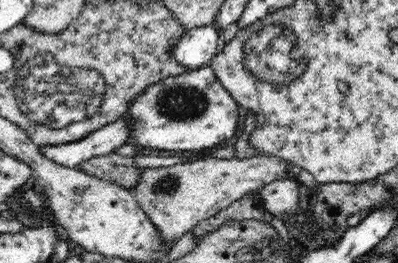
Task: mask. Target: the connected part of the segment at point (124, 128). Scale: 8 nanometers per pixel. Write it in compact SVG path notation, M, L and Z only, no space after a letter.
M118 119L101 129L93 131L88 137L80 141L66 143L64 145L40 146L44 157L63 165L76 168L88 159L107 156L120 149L133 130L129 121Z

